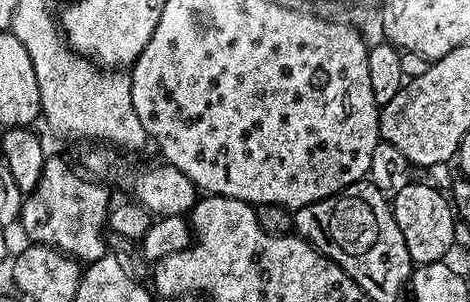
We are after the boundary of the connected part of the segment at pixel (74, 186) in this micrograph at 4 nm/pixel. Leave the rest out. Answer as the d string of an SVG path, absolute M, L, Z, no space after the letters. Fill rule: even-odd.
M59 155L44 158L41 181L37 181L32 191L26 192L17 223L23 226L31 243L55 247L86 265L108 254L104 231L113 198L102 182L76 171Z

